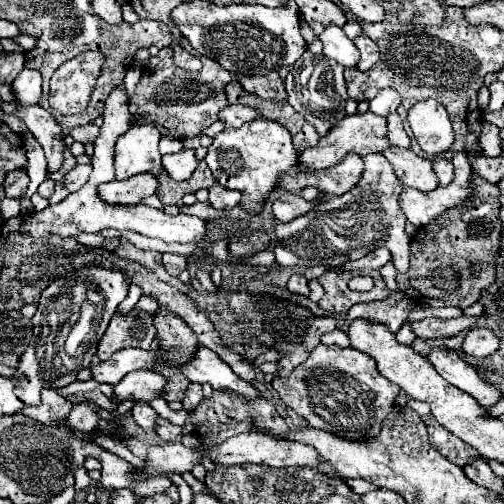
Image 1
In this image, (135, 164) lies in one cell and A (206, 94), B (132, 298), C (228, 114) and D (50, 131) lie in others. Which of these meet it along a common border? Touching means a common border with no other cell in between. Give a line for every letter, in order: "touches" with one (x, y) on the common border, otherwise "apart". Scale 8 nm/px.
A: touches (149, 124)
B: apart
C: apart
D: apart

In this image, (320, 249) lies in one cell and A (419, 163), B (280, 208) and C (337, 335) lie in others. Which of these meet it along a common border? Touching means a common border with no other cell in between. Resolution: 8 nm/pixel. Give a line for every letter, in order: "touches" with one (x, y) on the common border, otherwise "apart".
A: touches (392, 169)
B: touches (295, 217)
C: apart

